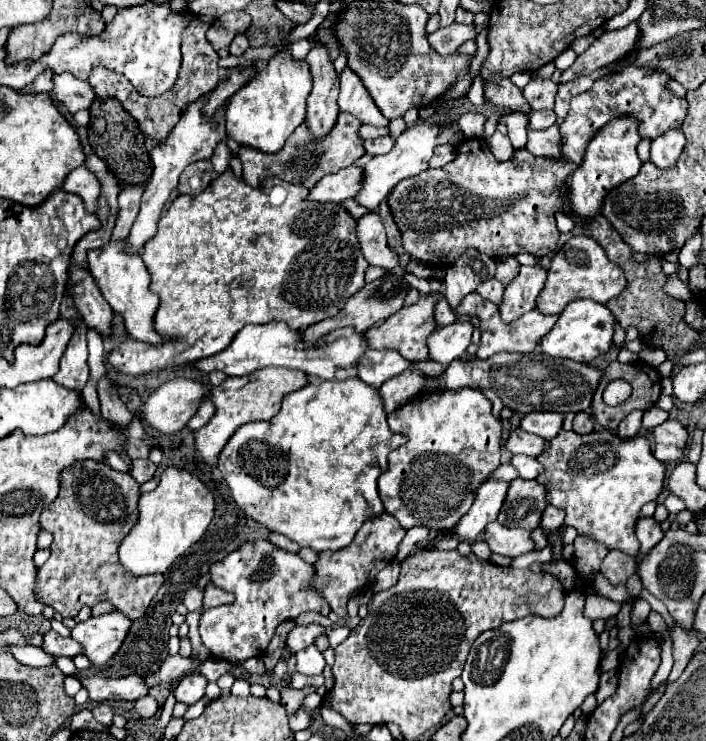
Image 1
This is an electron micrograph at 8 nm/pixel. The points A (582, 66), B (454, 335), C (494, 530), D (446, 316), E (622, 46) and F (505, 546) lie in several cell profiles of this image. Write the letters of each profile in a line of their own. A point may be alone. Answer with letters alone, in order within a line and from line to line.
A E
B
C F
D

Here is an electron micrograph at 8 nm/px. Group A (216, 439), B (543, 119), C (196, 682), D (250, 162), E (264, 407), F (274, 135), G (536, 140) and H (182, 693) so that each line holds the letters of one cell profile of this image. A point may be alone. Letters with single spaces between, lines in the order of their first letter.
A E
B
C H
D
F
G

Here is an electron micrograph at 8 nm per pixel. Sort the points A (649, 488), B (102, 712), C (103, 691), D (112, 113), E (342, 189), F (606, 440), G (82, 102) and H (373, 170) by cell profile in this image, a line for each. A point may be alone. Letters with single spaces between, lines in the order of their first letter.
A F
B
C
D
E
G
H

